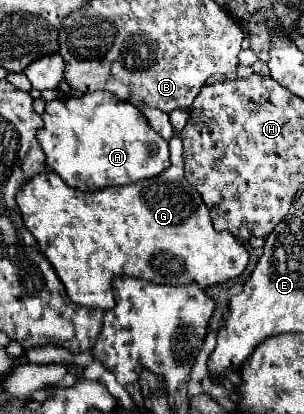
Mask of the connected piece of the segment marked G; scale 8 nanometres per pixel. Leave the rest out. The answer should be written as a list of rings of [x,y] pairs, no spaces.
[[[174,133],[168,143],[172,165],[164,173],[150,179],[82,193],[78,189],[68,187],[58,173],[44,171],[28,179],[18,191],[16,203],[24,225],[38,241],[40,251],[52,263],[56,275],[66,287],[68,297],[74,303],[84,307],[98,307],[104,311],[112,309],[114,275],[130,275],[168,285],[186,285],[190,281],[196,281],[202,289],[206,289],[210,285],[238,277],[248,265],[248,251],[228,231],[216,231],[212,227],[210,213],[202,197],[186,181],[180,133]]]

